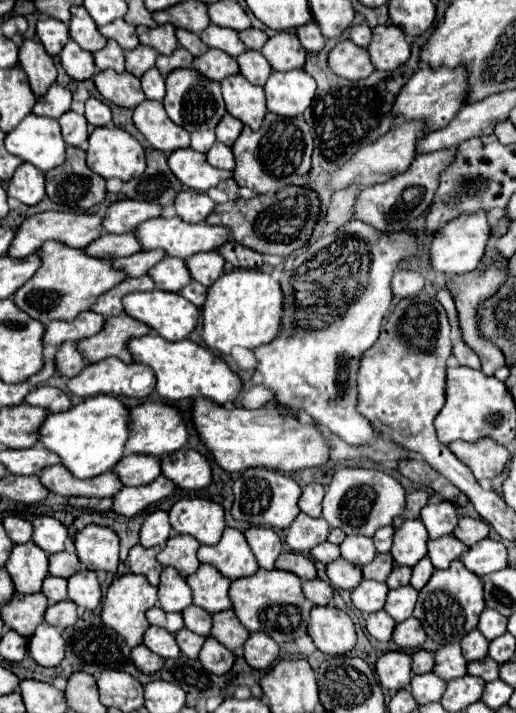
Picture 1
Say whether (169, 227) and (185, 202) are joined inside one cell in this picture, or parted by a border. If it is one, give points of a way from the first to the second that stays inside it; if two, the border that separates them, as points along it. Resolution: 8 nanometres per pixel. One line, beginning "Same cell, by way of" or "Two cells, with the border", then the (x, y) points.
Two cells, with the border (177, 215), (179, 216), (179, 218), (181, 218), (181, 220), (184, 220), (186, 223), (189, 224), (198, 224), (205, 221)

